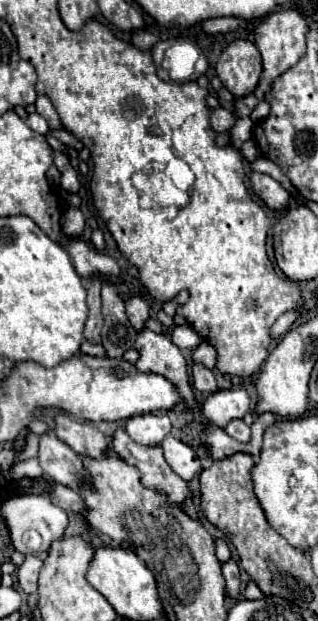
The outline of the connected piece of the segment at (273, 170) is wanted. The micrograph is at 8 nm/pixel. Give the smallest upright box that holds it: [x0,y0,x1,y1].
[249,157,297,195]

